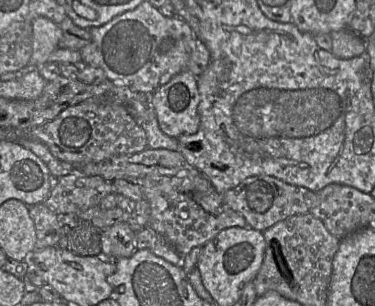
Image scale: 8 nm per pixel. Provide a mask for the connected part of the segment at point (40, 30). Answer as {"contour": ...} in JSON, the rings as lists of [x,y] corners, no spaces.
{"contour":[[[46,17],[32,20],[32,54],[27,66],[40,67],[48,62],[52,52],[59,48],[62,30],[58,24]]]}

